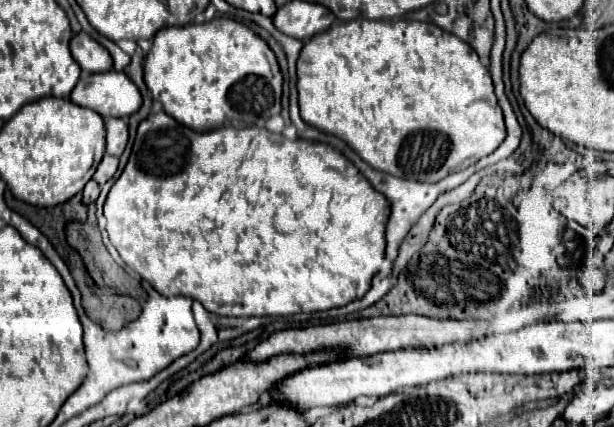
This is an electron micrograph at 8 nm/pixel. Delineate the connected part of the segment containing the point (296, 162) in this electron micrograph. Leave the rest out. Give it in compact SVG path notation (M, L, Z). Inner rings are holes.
M160 111L148 115L136 133L130 161L118 181L112 185L104 203L104 217L108 219L106 231L112 245L142 279L146 279L158 293L184 295L200 301L210 313L224 317L262 317L262 315L294 315L314 313L344 307L358 297L364 297L372 287L372 277L380 271L386 255L386 225L390 219L390 201L378 193L370 181L356 169L356 165L328 143L286 139L282 133L272 133L264 127L220 127L206 133L196 133L180 125L174 117Z

